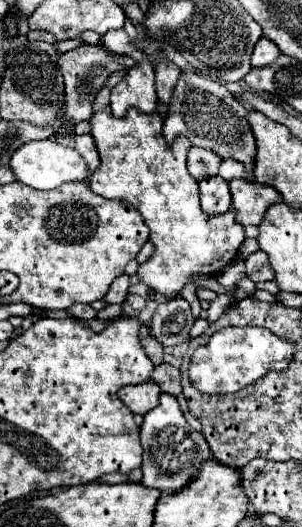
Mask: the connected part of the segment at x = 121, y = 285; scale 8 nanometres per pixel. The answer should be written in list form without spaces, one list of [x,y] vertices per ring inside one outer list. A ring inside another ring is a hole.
[[[120,275],[118,279],[114,279],[114,283],[110,285],[110,291],[104,295],[104,303],[122,303],[126,299],[126,293],[128,293],[128,275]]]

